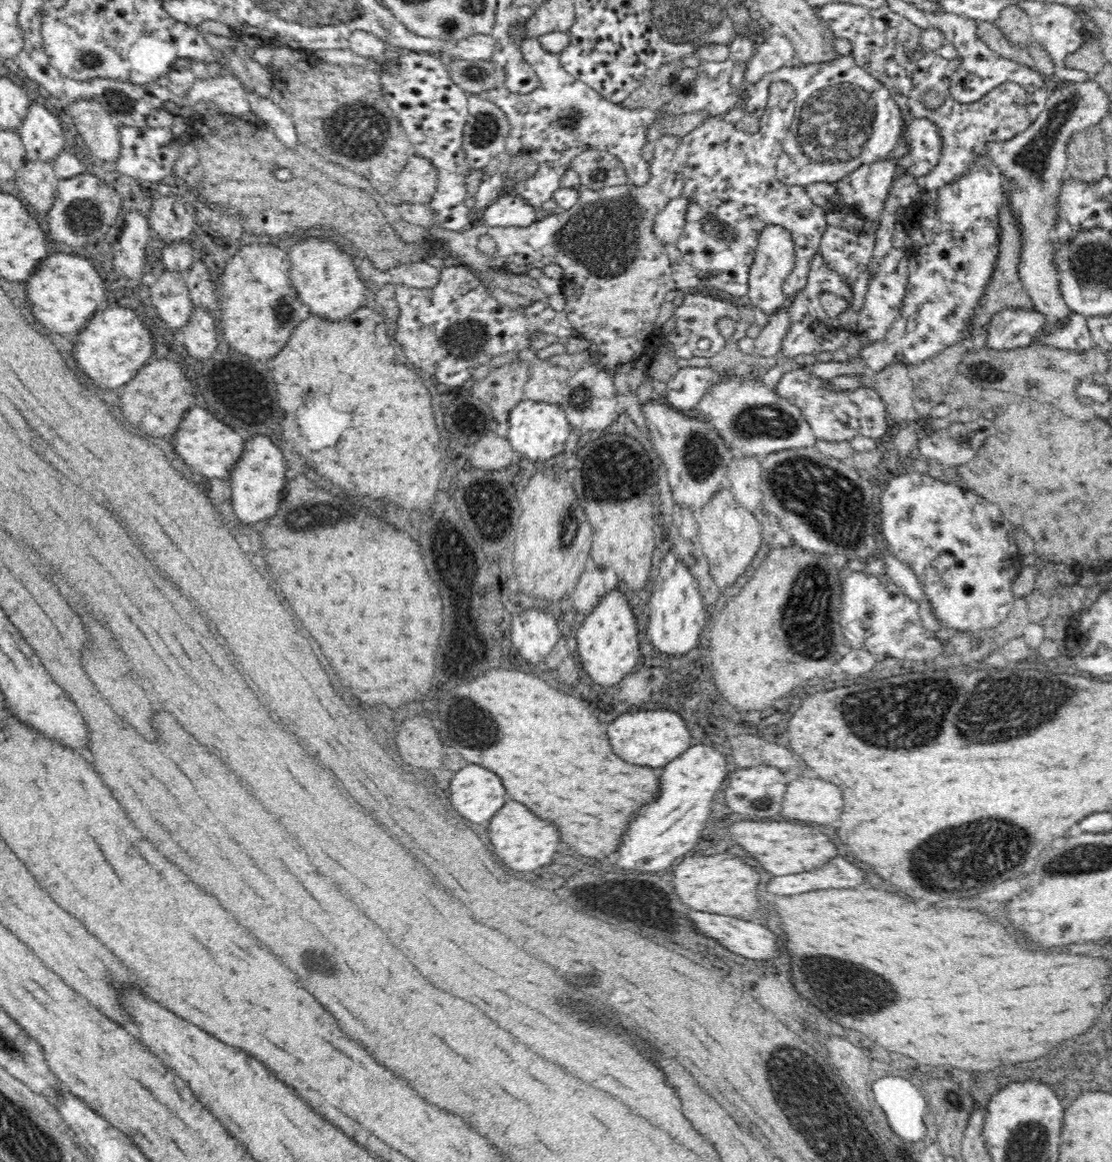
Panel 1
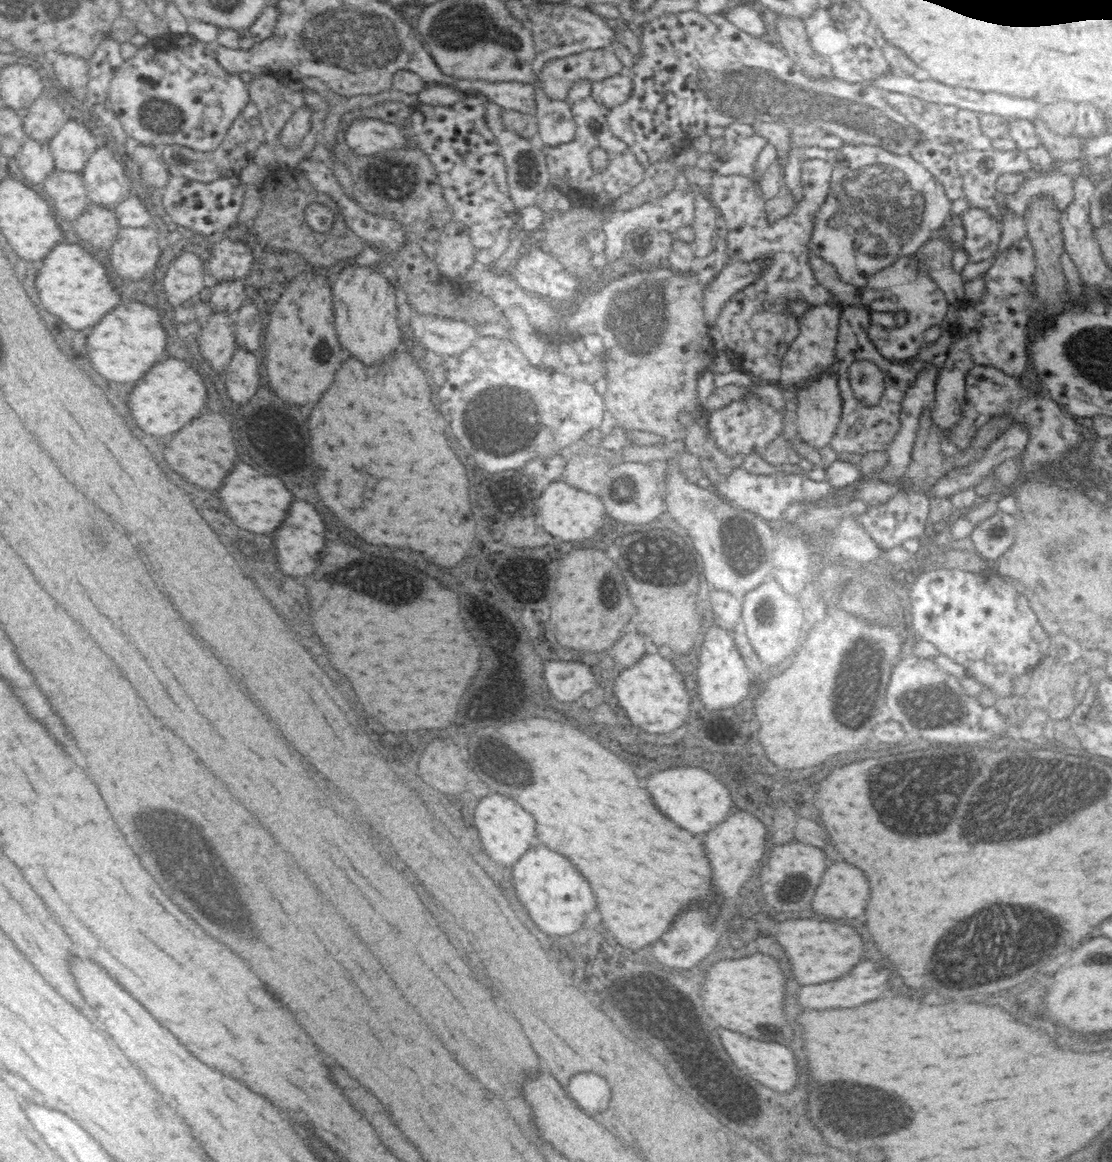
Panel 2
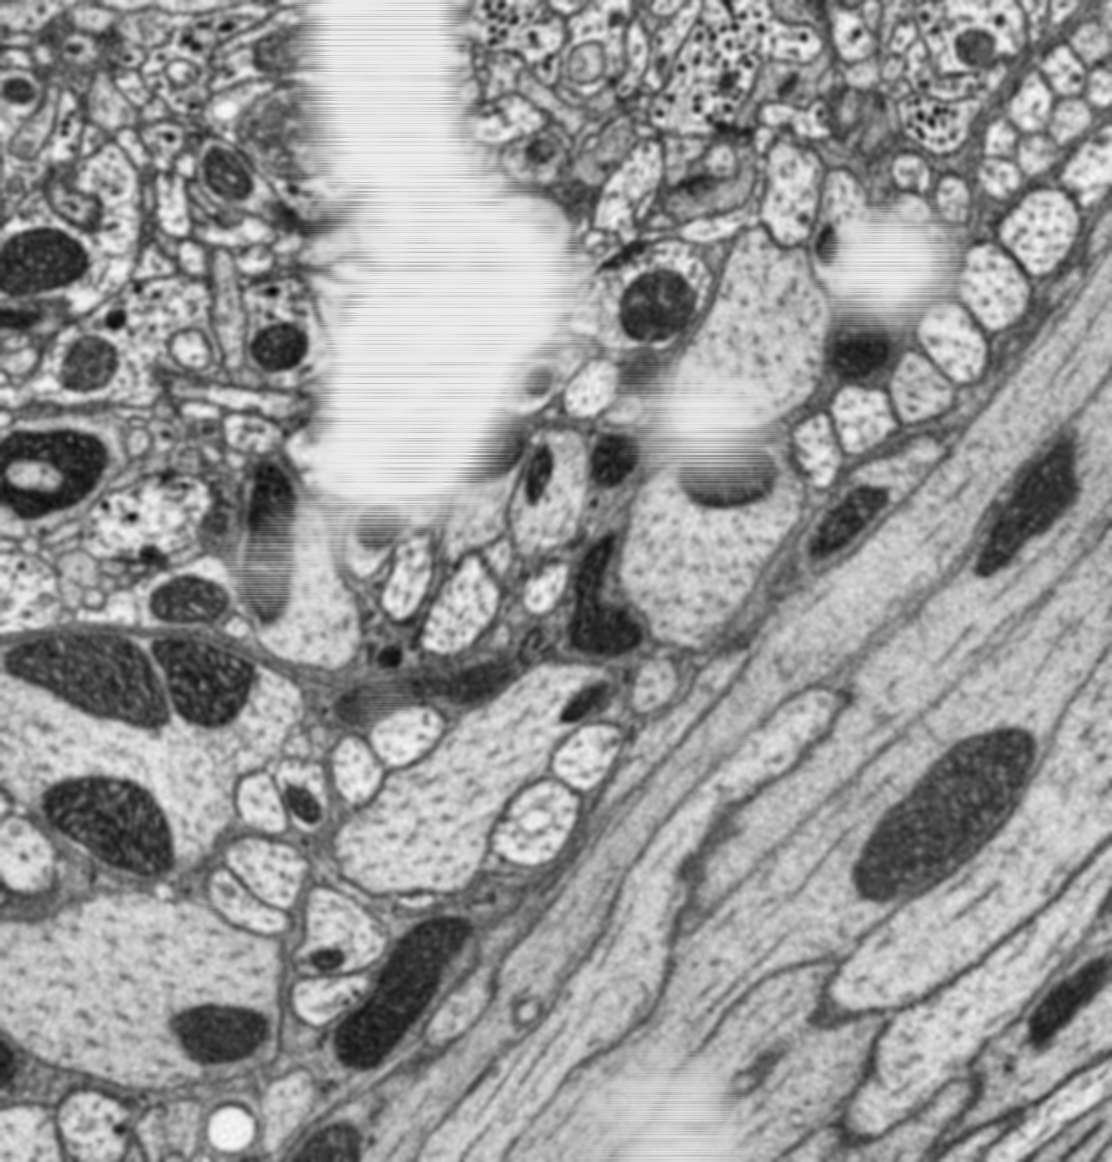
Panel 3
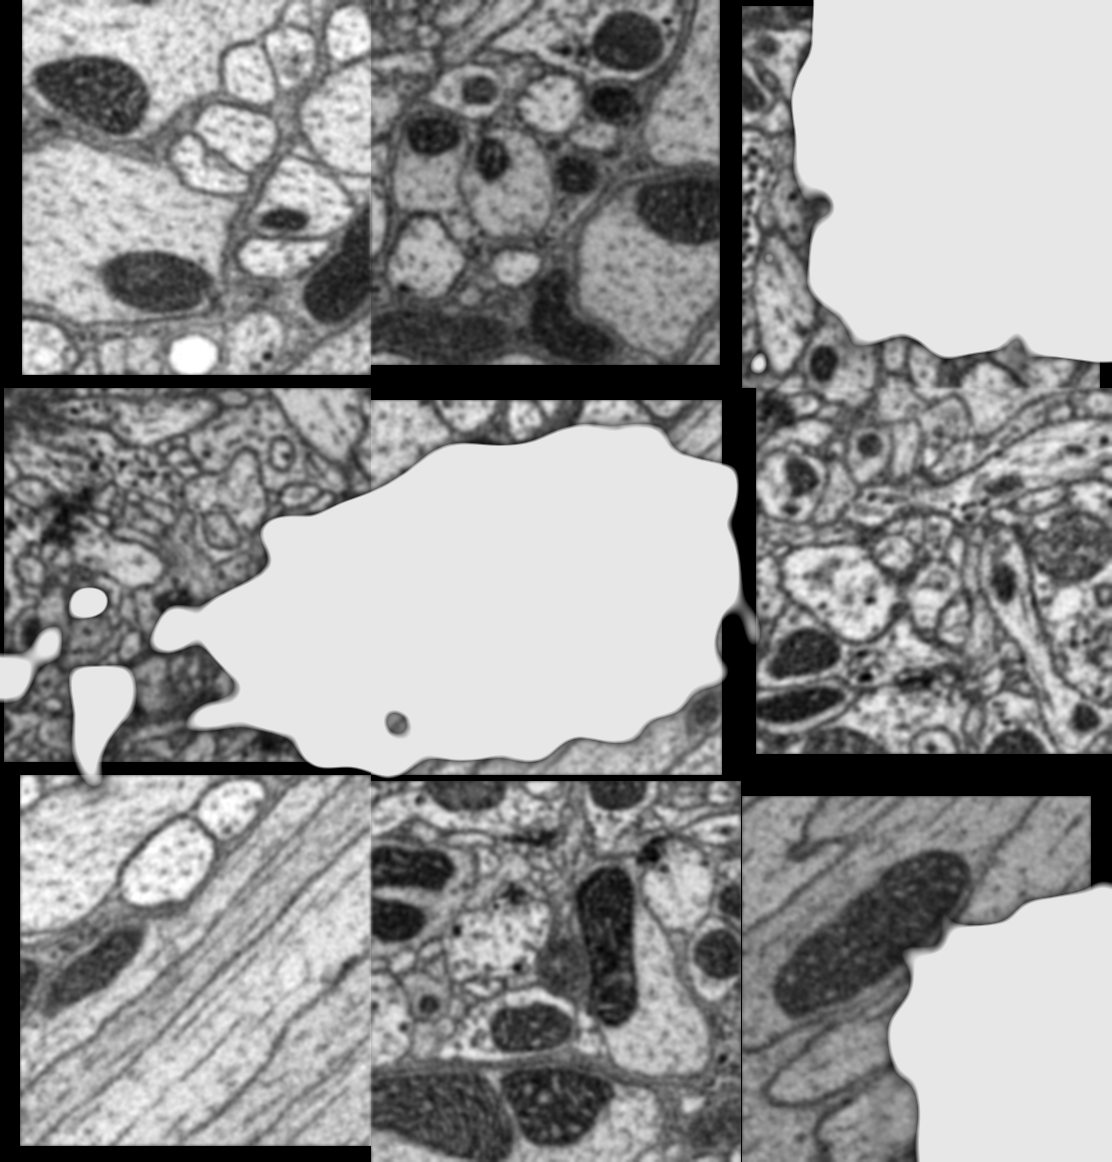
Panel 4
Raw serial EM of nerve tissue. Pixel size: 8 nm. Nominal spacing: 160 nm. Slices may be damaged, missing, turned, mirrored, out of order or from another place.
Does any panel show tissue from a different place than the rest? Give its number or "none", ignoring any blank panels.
none

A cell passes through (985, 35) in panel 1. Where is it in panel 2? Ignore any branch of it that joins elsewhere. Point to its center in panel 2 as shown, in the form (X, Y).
(1067, 150)

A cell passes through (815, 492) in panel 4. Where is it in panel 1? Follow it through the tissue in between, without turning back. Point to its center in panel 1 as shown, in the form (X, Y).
(1034, 164)

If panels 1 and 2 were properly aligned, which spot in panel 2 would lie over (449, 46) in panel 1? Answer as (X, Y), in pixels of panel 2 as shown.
(491, 88)

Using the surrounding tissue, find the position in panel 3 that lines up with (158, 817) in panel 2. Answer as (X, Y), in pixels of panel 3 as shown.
(987, 761)

